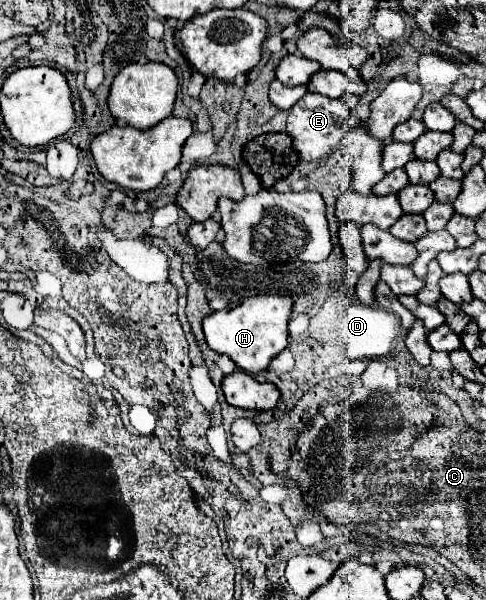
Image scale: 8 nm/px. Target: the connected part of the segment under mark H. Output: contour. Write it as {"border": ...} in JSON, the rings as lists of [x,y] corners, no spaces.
{"border":[[[259,295],[247,297],[241,305],[233,309],[221,309],[203,319],[203,331],[207,345],[227,355],[235,365],[247,373],[261,373],[269,367],[271,359],[287,347],[287,323],[291,315],[293,301],[285,295]]]}

